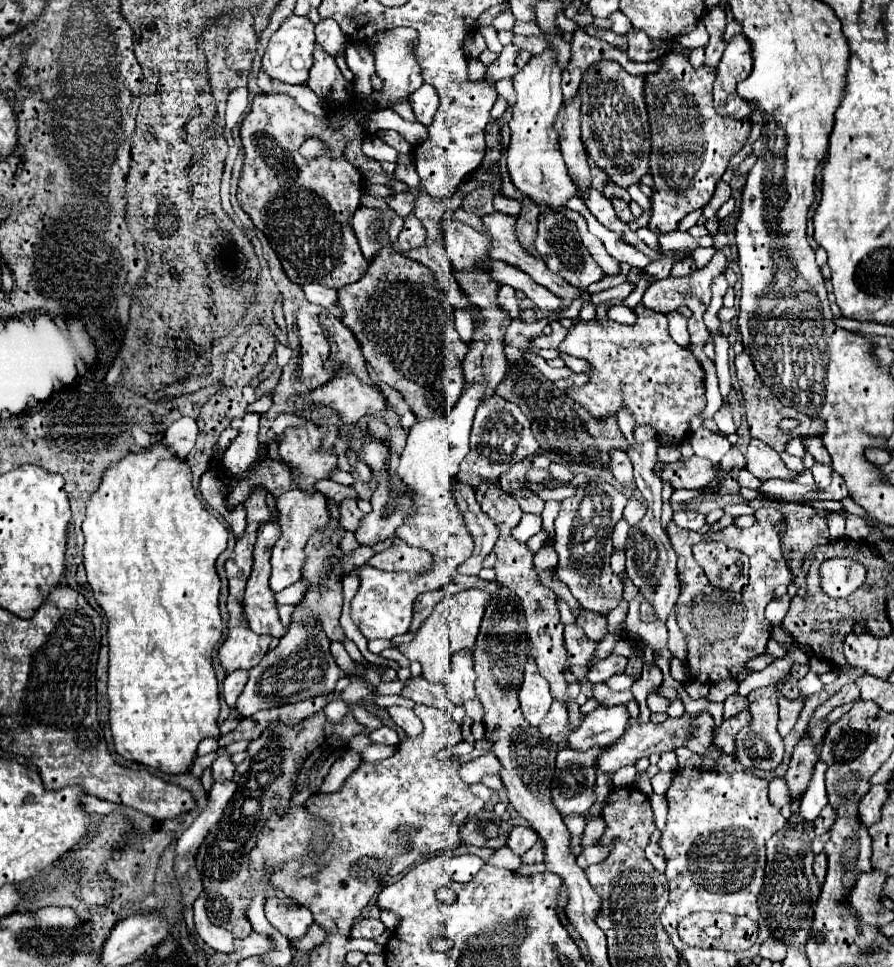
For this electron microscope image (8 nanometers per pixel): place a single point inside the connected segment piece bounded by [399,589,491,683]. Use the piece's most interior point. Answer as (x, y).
(454, 624)

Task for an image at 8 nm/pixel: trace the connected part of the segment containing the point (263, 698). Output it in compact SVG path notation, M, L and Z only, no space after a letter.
M295 623L289 627L287 635L279 641L279 645L267 651L257 667L249 669L249 681L239 695L235 707L243 717L249 717L261 709L273 709L297 703L301 699L325 695L335 689L337 679L341 679L343 675L345 673L337 667L329 651L329 639L325 639L321 631L305 631L301 623Z

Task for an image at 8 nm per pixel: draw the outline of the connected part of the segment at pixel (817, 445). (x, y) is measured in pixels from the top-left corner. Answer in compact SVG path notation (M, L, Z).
M807 437L807 439L803 439L803 445L815 457L815 461L819 461L823 465L829 465L829 453L827 453L827 449L821 443L819 437Z

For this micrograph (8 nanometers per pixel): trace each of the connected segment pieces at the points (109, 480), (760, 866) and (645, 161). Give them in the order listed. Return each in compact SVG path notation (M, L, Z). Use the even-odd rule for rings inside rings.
M155 437L151 439L153 447L143 453L129 453L125 459L115 463L103 473L103 481L99 489L91 495L87 501L87 517L83 521L83 533L85 533L85 547L83 547L83 563L87 571L89 585L93 589L97 605L103 609L107 617L107 639L109 639L109 725L113 733L113 745L115 751L133 763L147 765L153 769L159 769L169 775L181 775L187 773L197 757L197 745L205 737L219 737L219 691L217 691L217 677L211 667L211 655L215 645L221 639L223 621L217 607L219 597L219 575L215 569L217 557L227 547L227 529L225 525L213 517L205 505L195 497L195 489L191 485L189 465L187 461L181 461L175 457L167 447L163 447Z
M677 769L669 791L665 793L669 803L667 825L659 845L667 859L665 877L669 883L669 903L661 913L665 931L677 941L677 925L683 917L695 911L723 911L731 915L745 915L761 925L757 897L763 887L765 871L765 841L787 825L787 819L767 799L767 781L751 773L715 773L701 769Z
M601 59L583 73L581 85L581 141L595 165L627 189L649 173L651 129L645 107L645 77L629 75L617 61Z

